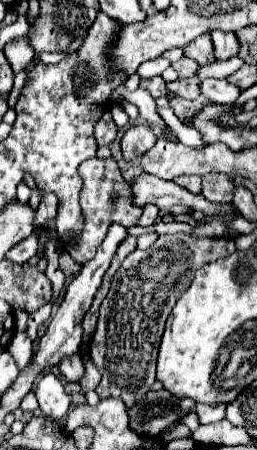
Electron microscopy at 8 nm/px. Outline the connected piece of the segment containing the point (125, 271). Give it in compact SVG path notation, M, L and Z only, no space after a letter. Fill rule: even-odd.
M178 233L178 235L160 235L160 239L152 247L148 247L146 251L136 249L122 261L120 269L112 277L110 291L100 305L98 327L88 349L90 359L96 363L96 367L102 373L102 381L96 387L96 393L100 395L100 399L118 397L124 401L126 407L132 407L144 393L148 393L150 385L156 381L156 357L158 357L158 345L160 345L160 337L164 331L164 323L174 303L178 301L180 293L190 287L196 269L220 257L228 257L234 251L236 251L234 241L226 237L198 239L198 237Z

